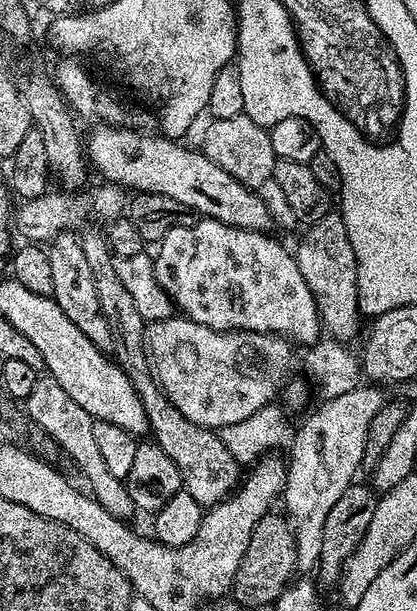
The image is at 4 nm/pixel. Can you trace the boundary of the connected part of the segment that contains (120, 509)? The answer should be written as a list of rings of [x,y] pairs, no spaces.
[[[39,376],[36,387],[32,387],[32,395],[28,395],[25,399],[24,408],[30,412],[31,419],[70,456],[71,463],[82,472],[83,479],[90,484],[88,486],[90,496],[98,500],[104,511],[119,519],[130,519],[130,516],[135,516],[132,495],[128,495],[125,480],[112,475],[105,466],[104,459],[101,458],[92,432],[94,417],[88,415],[88,411],[84,411],[84,407],[80,407],[80,403],[76,403],[76,399],[72,399],[72,395],[68,395],[68,391],[64,391],[64,387],[60,387],[60,383],[56,383],[54,377]]]

